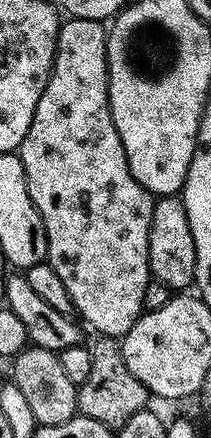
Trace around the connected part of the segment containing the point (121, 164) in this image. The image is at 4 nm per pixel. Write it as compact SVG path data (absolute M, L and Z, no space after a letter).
M71 17L60 26L51 75L17 154L25 169L29 197L45 225L46 262L51 264L53 273L61 277L61 285L65 285L78 318L100 336L127 335L144 314L145 289L153 281L149 265L149 225L156 196L133 177L121 137L113 125L107 76L107 27L102 22Z

